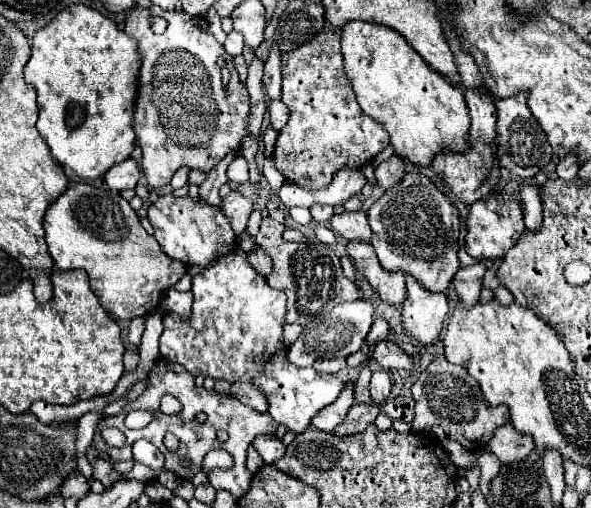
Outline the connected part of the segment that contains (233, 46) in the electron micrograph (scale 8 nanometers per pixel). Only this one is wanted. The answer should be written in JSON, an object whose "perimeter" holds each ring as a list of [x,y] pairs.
{"perimeter":[[[231,31],[227,35],[227,41],[225,41],[225,51],[231,53],[231,55],[241,55],[245,49],[245,43],[243,43],[243,35],[237,33],[237,31]]]}

